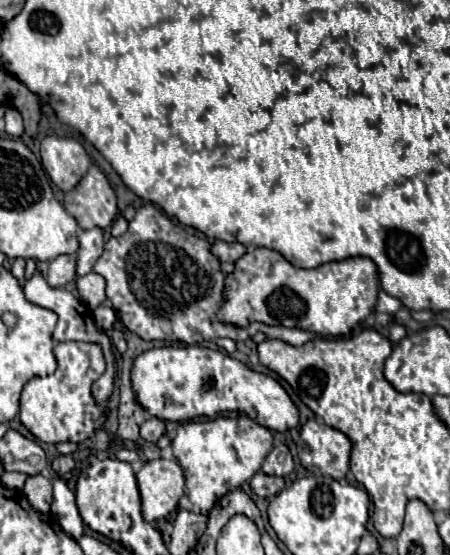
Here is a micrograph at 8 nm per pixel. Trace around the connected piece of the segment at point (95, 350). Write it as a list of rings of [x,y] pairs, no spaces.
[[[78,341],[56,343],[54,355],[58,369],[50,377],[34,377],[24,385],[20,397],[20,421],[36,439],[44,443],[82,443],[100,427],[100,421],[106,421],[108,415],[108,409],[96,403],[90,391],[92,383],[104,373],[104,357],[98,345]]]

